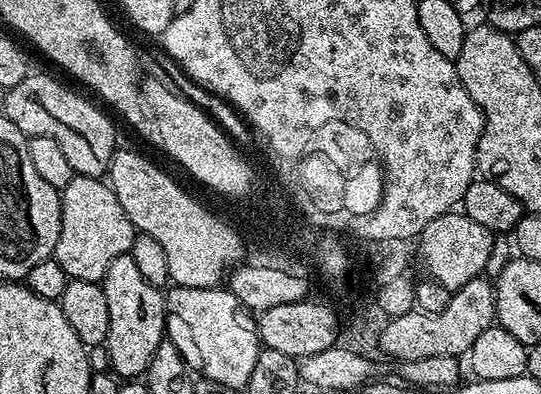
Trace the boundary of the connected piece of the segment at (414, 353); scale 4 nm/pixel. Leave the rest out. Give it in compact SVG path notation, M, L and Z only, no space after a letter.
M490 278L470 279L464 287L452 294L449 306L441 313L430 315L418 309L412 309L403 315L391 317L385 329L380 333L378 347L384 356L391 359L403 359L412 363L429 357L460 356L485 330L492 327L495 318L495 285Z

